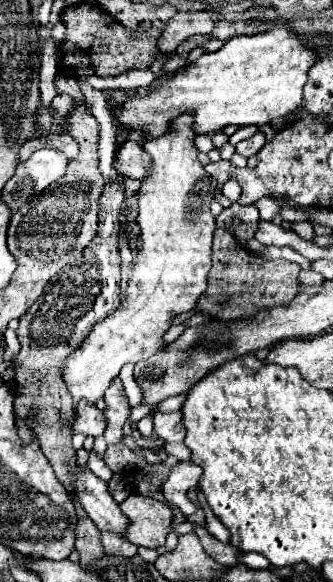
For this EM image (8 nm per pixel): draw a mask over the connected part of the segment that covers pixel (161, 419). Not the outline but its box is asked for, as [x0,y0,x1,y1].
[154,412,184,442]

